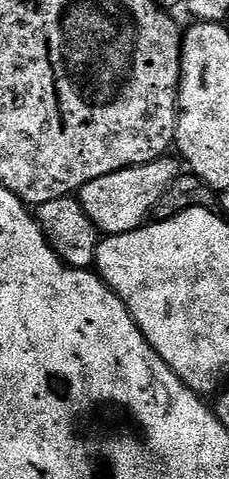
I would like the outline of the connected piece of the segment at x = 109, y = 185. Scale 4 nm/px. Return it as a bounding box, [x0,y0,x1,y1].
[77,156,181,235]

